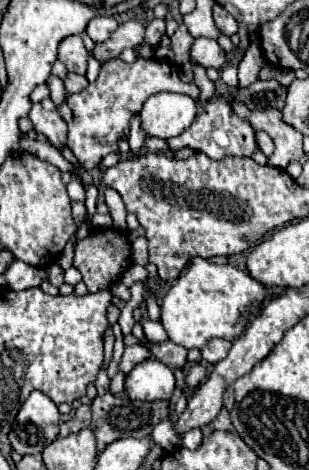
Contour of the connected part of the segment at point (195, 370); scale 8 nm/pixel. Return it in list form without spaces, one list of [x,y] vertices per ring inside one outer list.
[[[191,364],[191,366],[189,366],[189,372],[185,374],[185,384],[187,384],[185,392],[191,396],[193,390],[197,388],[197,384],[199,384],[203,378],[205,378],[205,368],[203,368],[203,366],[197,366],[197,364]]]

